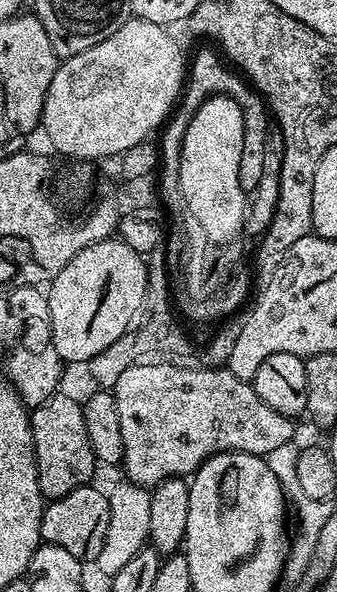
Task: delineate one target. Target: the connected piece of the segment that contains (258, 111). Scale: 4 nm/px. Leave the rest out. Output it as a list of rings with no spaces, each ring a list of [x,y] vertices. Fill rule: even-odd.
[[[209,48],[199,50],[188,62],[187,73],[193,76],[193,85],[185,82],[183,86],[189,90],[189,97],[182,93],[179,98],[179,101],[185,105],[185,109],[180,109],[181,117],[185,117],[185,113],[189,113],[193,105],[202,105],[208,97],[230,97],[235,99],[235,103],[239,103],[243,111],[243,159],[239,159],[239,183],[246,191],[252,191],[255,187],[259,187],[259,178],[263,176],[263,147],[267,144],[271,114],[266,102],[226,64],[222,54],[216,48]]]

